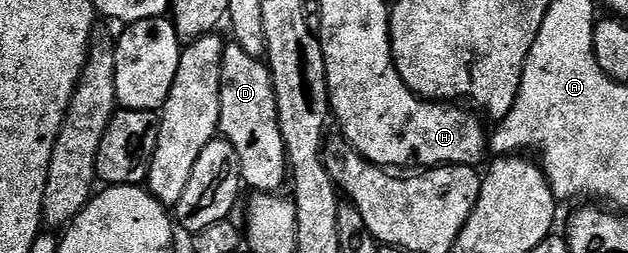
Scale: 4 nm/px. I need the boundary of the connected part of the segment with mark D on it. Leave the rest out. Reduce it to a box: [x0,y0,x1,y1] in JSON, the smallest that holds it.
[219,43,287,193]

